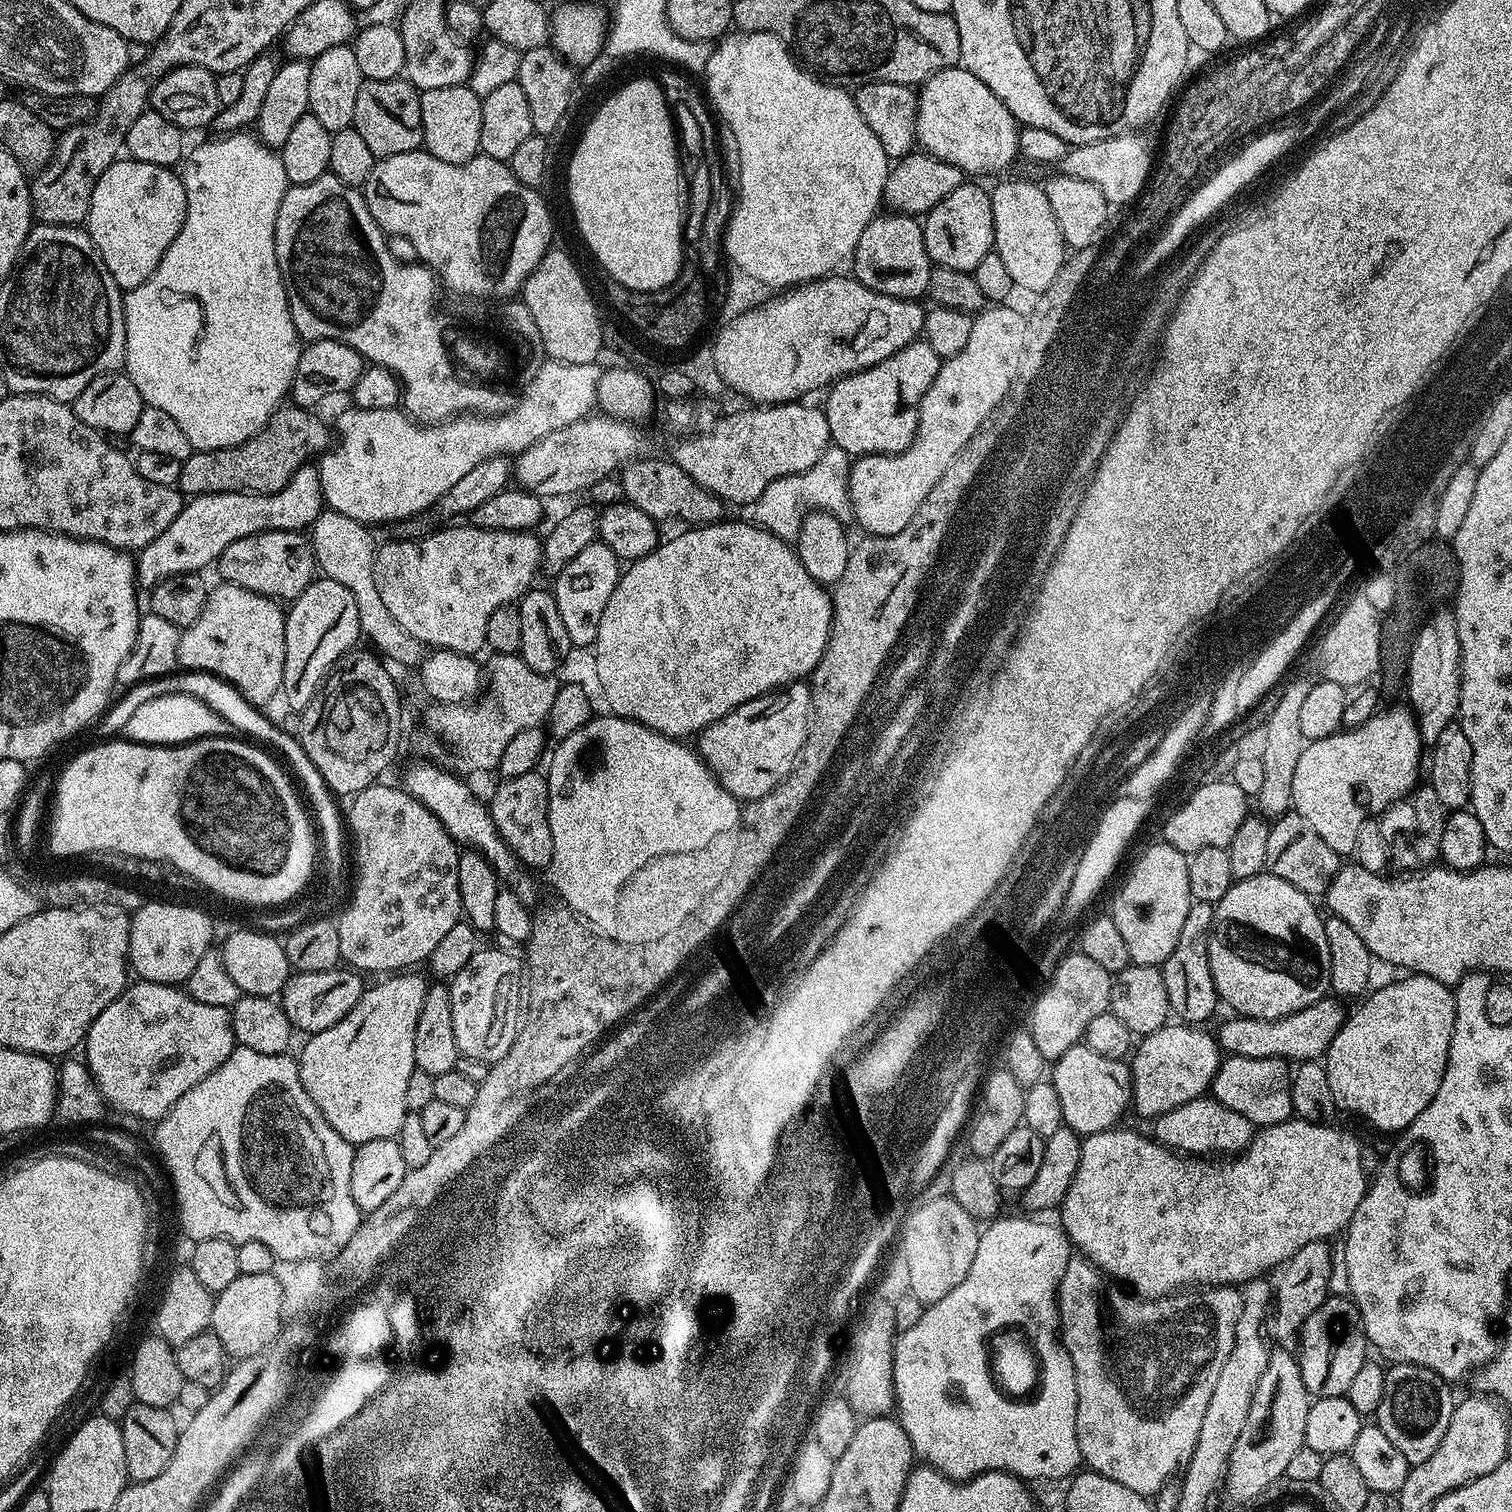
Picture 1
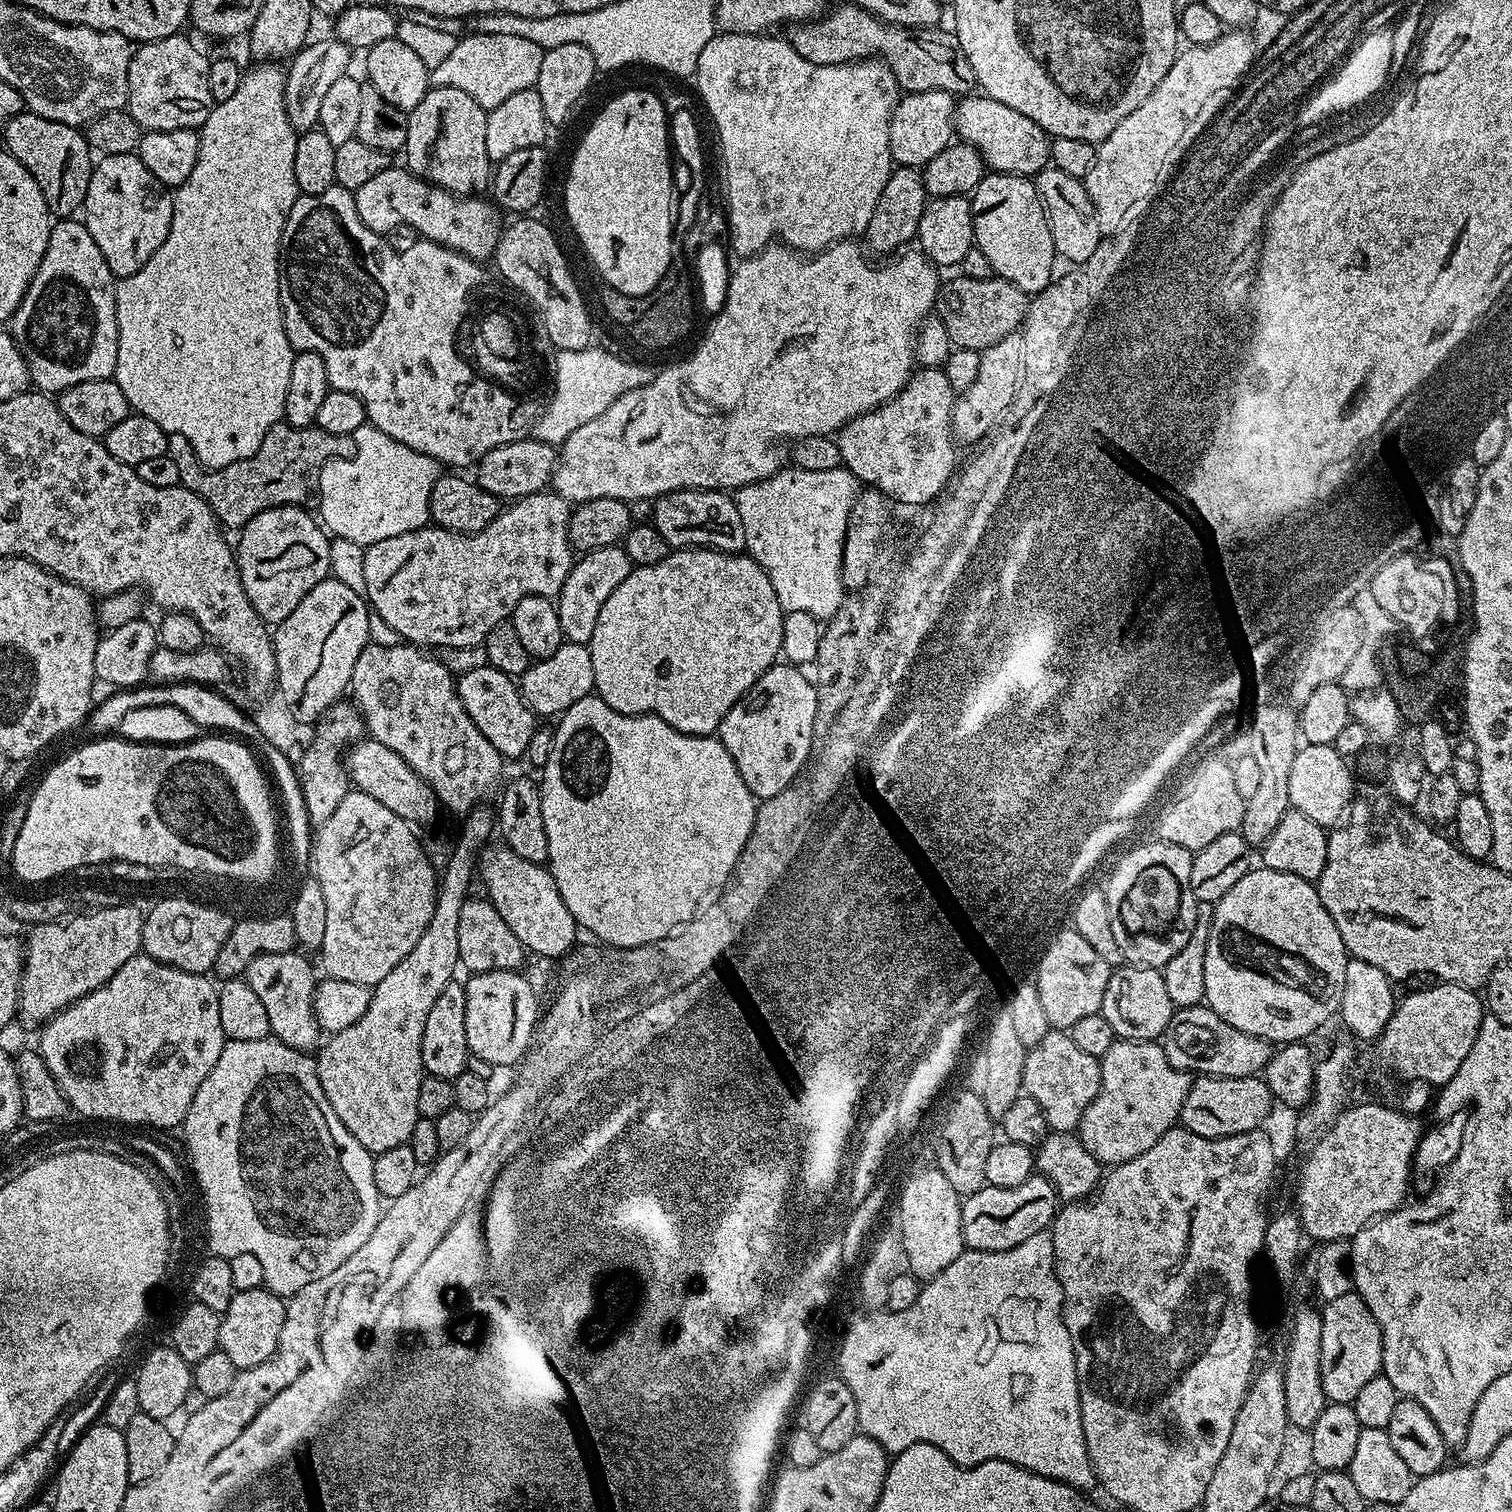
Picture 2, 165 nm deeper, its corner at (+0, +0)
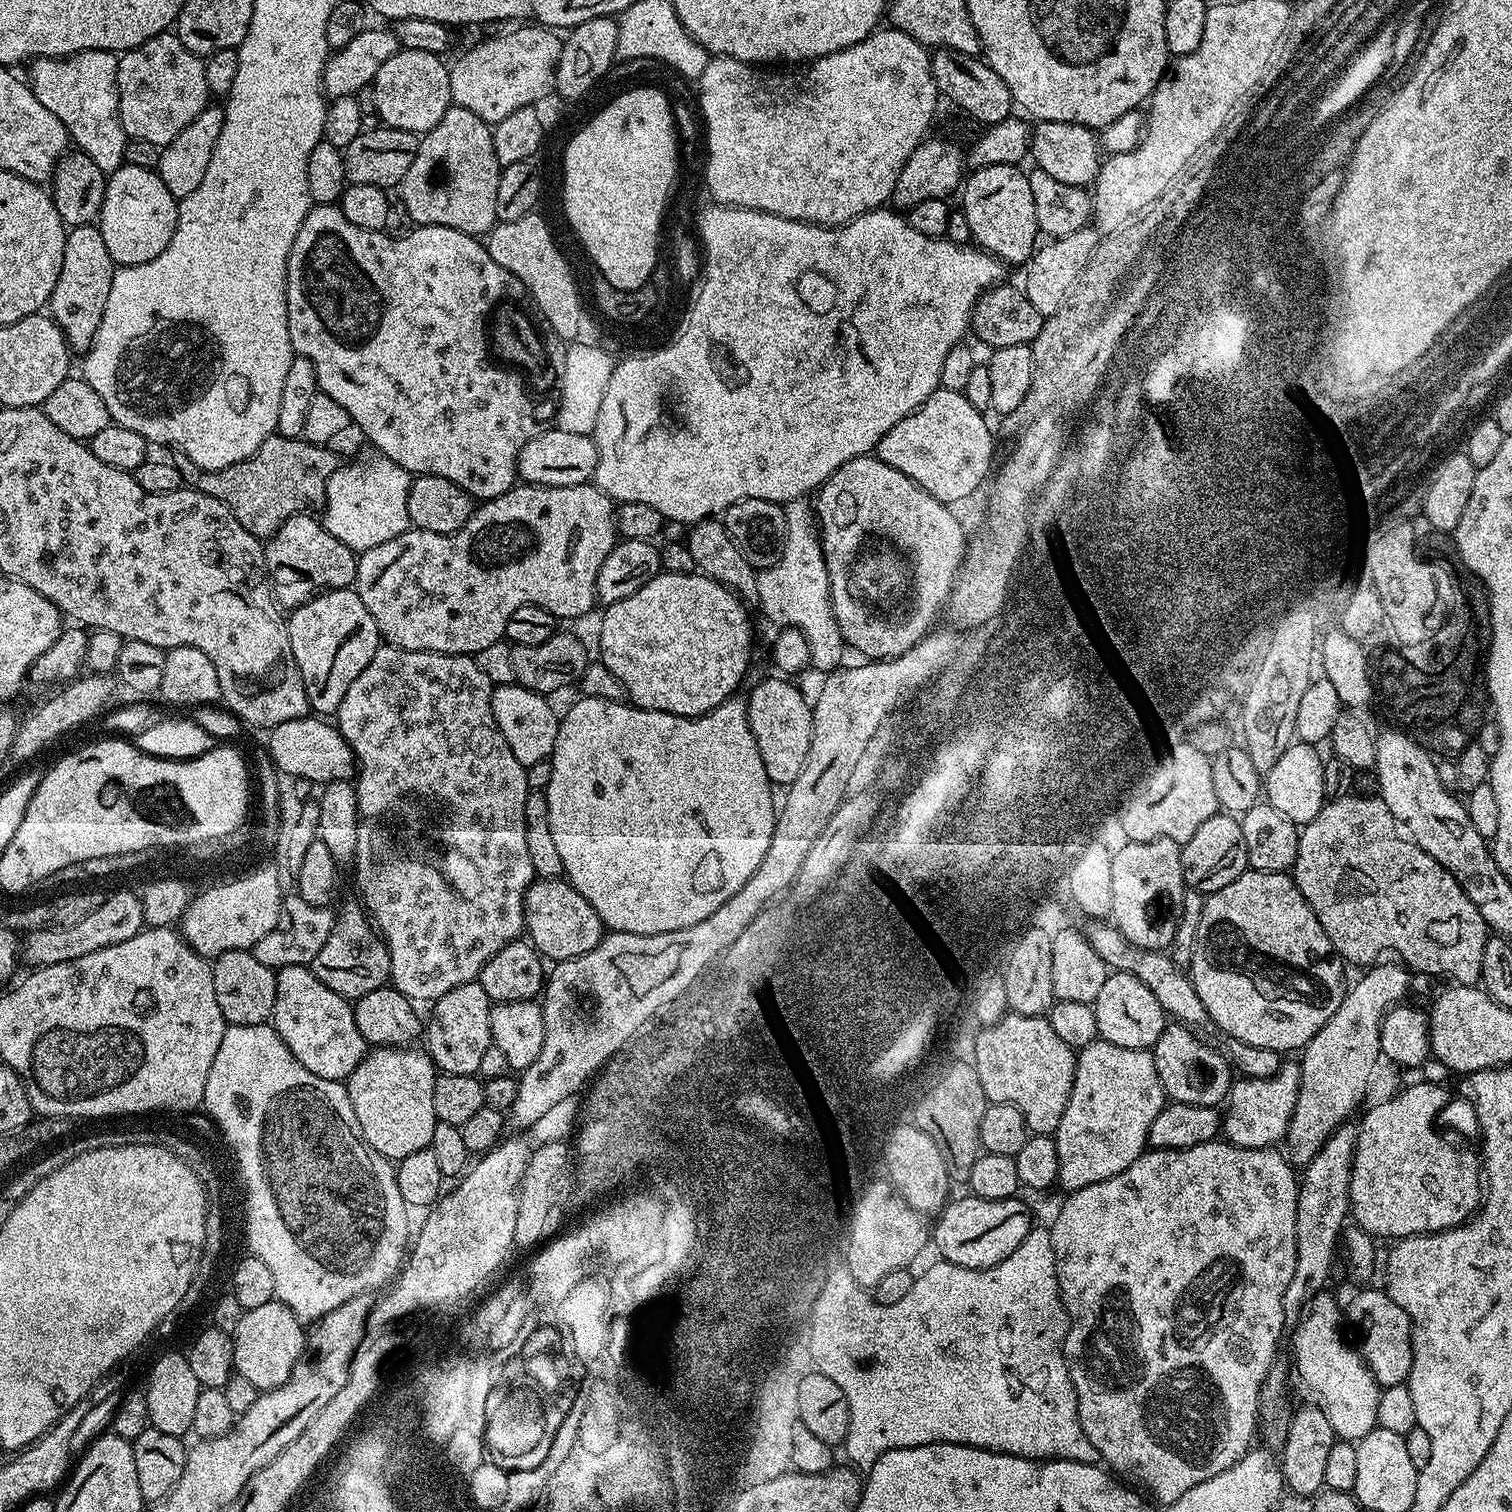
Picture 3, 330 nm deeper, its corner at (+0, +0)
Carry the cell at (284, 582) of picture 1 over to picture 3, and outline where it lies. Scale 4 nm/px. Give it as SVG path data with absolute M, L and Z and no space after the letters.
M312 514L290 517L264 544L264 562L277 604L291 610L334 588L352 588L356 582L357 553L347 548Z

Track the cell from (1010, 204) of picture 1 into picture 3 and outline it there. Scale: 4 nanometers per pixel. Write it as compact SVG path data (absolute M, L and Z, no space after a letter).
M1015 164L977 168L962 184L962 211L966 222L970 222L973 241L988 255L1008 266L1027 265L1038 248L1036 236L1038 237L1040 227L1034 214L1034 197L1030 195L1027 175L1020 171Z

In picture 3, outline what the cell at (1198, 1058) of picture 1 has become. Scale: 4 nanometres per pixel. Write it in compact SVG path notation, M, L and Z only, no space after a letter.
M1097 1038L1090 1046L1079 1049L1074 1070L1074 1082L1062 1122L1058 1122L1054 1139L1058 1160L1056 1179L1065 1193L1077 1192L1079 1188L1090 1186L1122 1174L1148 1148L1150 1125L1164 1109L1166 1097L1164 1087L1158 1078L1156 1057L1146 1048L1127 1048L1114 1046L1110 1042Z

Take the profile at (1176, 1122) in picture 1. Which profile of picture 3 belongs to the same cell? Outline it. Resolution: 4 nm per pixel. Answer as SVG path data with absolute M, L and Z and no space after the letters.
M1215 1138L1205 1144L1190 1146L1182 1150L1166 1150L1158 1148L1145 1151L1143 1156L1139 1156L1122 1174L1114 1174L1114 1178L1094 1182L1085 1188L1079 1188L1077 1192L1069 1192L1063 1198L1064 1205L1056 1212L1056 1217L1050 1223L1052 1241L1054 1242L1054 1262L1056 1263L1056 1273L1058 1274L1058 1286L1060 1287L1060 1297L1064 1303L1064 1309L1068 1315L1068 1333L1064 1339L1064 1360L1068 1363L1068 1373L1072 1379L1072 1385L1076 1391L1076 1405L1078 1406L1078 1418L1086 1438L1098 1450L1101 1461L1117 1477L1139 1486L1141 1489L1148 1488L1147 1495L1153 1501L1161 1500L1164 1506L1178 1502L1186 1490L1194 1490L1198 1482L1206 1482L1206 1478L1214 1478L1214 1474L1222 1474L1234 1462L1238 1462L1253 1447L1252 1435L1257 1435L1258 1421L1260 1420L1260 1391L1262 1382L1266 1380L1266 1374L1277 1361L1276 1346L1279 1344L1280 1334L1286 1326L1284 1318L1284 1298L1286 1296L1286 1286L1290 1286L1290 1278L1294 1276L1294 1262L1296 1261L1296 1203L1298 1202L1298 1172L1290 1163L1287 1155L1283 1151L1271 1148L1243 1148L1225 1142L1223 1139Z

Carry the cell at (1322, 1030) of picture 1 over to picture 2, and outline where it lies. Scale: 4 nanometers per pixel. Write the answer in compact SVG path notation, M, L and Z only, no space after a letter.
M1203 1003L1173 1011L1170 1026L1166 1026L1162 1037L1162 1047L1170 1066L1189 1074L1222 1078L1246 1078L1263 1073L1274 1051L1269 1041L1246 1034L1246 1030L1238 1030L1230 1022L1222 1022Z

